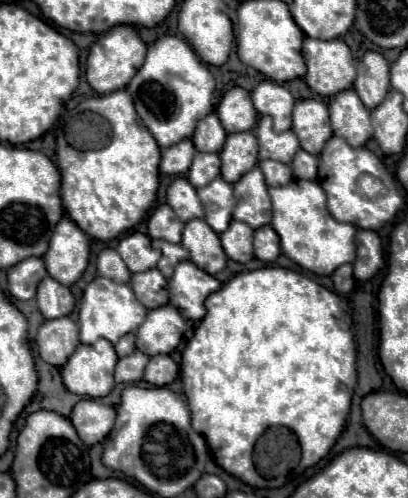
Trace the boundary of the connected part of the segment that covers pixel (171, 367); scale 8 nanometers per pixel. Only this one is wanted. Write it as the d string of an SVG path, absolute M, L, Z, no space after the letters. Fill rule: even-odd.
M151 356L143 378L153 386L167 386L177 376L179 376L179 366L171 360L171 356Z

